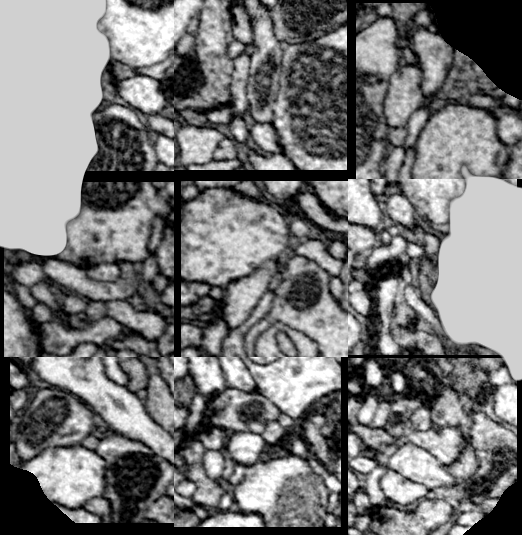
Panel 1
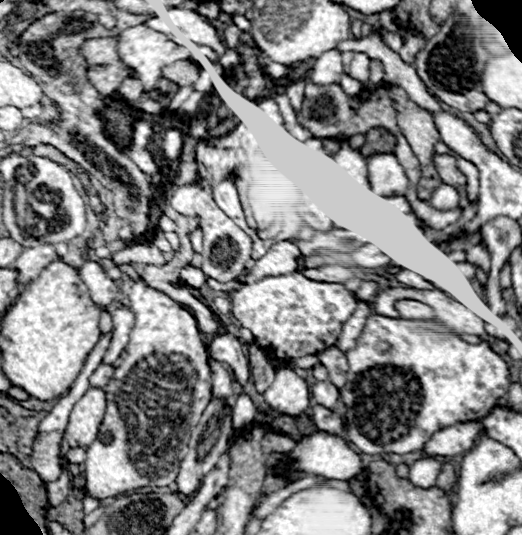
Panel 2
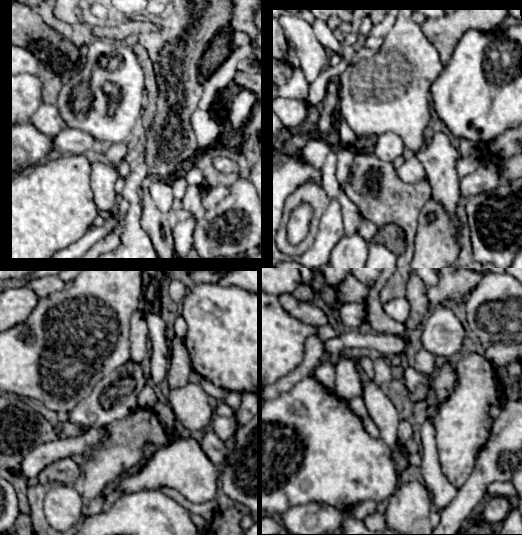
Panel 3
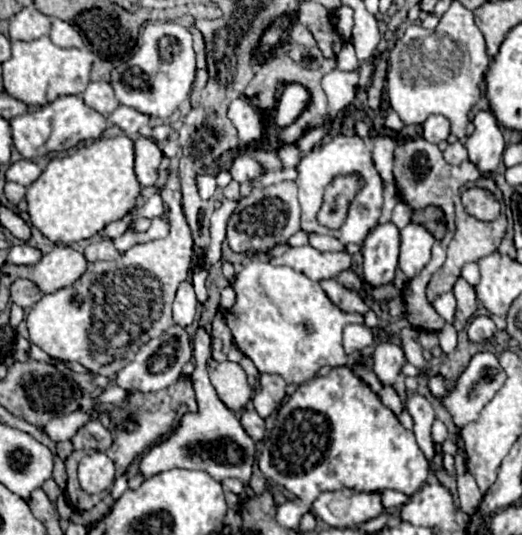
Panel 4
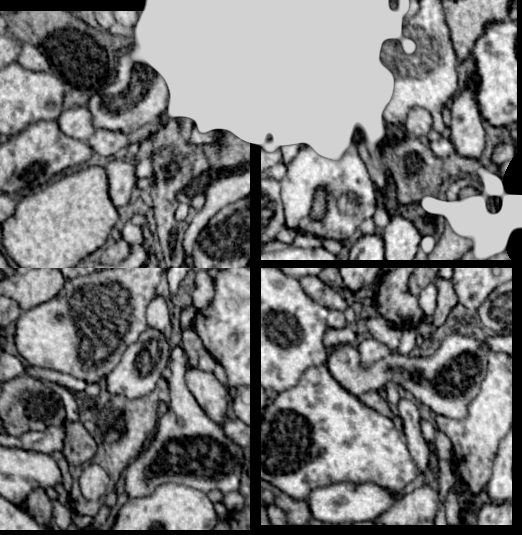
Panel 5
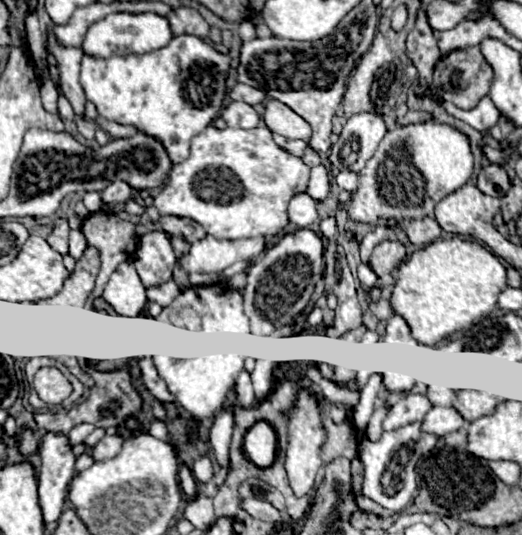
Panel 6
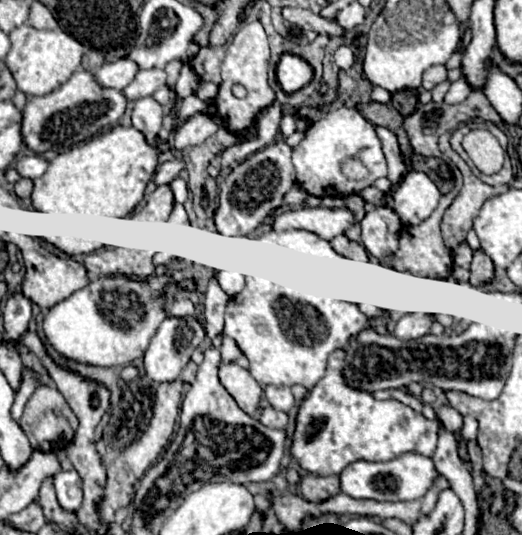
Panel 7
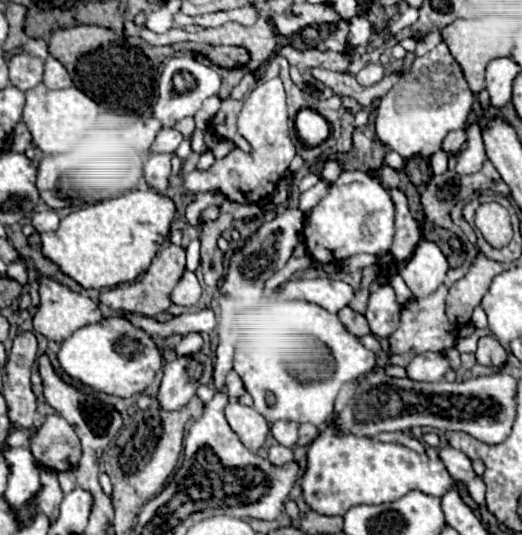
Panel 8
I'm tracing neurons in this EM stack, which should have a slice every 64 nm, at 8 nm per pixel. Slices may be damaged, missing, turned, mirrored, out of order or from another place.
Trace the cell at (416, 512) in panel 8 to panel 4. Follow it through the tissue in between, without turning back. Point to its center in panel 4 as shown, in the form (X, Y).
(343, 508)

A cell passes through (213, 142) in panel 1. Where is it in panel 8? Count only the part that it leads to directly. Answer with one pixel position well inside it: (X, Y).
(251, 427)

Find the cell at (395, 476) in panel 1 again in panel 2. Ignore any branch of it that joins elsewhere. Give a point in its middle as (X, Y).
(187, 23)

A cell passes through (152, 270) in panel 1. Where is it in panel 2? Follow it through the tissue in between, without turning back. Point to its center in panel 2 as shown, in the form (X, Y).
(369, 290)

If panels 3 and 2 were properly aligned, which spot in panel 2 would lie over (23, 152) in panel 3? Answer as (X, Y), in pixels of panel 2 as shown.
(5, 289)

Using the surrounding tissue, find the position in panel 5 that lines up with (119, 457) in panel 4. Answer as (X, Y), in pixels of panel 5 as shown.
(111, 465)

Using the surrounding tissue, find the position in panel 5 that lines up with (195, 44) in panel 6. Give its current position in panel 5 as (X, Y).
(289, 483)

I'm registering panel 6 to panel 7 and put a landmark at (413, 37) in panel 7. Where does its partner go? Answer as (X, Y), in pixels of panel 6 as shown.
(125, 491)

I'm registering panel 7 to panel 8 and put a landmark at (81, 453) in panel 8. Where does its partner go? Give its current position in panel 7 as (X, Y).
(77, 429)

